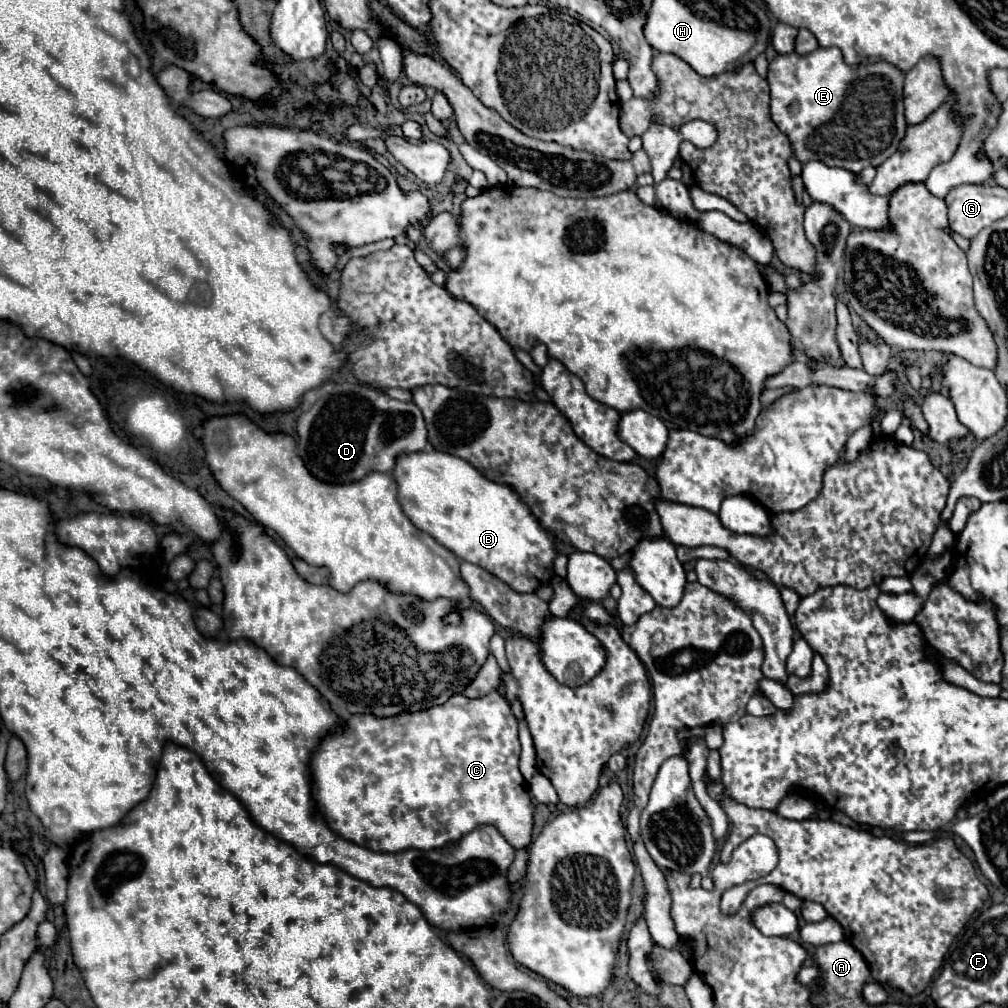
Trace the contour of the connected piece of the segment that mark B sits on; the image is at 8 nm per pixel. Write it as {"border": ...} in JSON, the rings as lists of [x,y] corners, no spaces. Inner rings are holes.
{"border":[[[435,449],[399,455],[393,477],[399,487],[397,501],[411,523],[459,559],[487,569],[517,593],[533,593],[549,581],[553,537],[541,529],[529,507],[507,485],[485,479],[465,459]]]}

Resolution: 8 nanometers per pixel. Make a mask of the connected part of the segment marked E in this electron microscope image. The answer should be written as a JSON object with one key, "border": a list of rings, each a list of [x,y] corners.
{"border":[[[837,47],[817,49],[813,55],[777,55],[769,63],[769,89],[771,89],[771,115],[781,133],[791,141],[793,153],[801,163],[821,161],[829,167],[839,167],[859,173],[865,167],[879,167],[893,151],[897,151],[905,135],[905,117],[901,103],[903,71],[881,61],[875,65],[847,65]]]}

